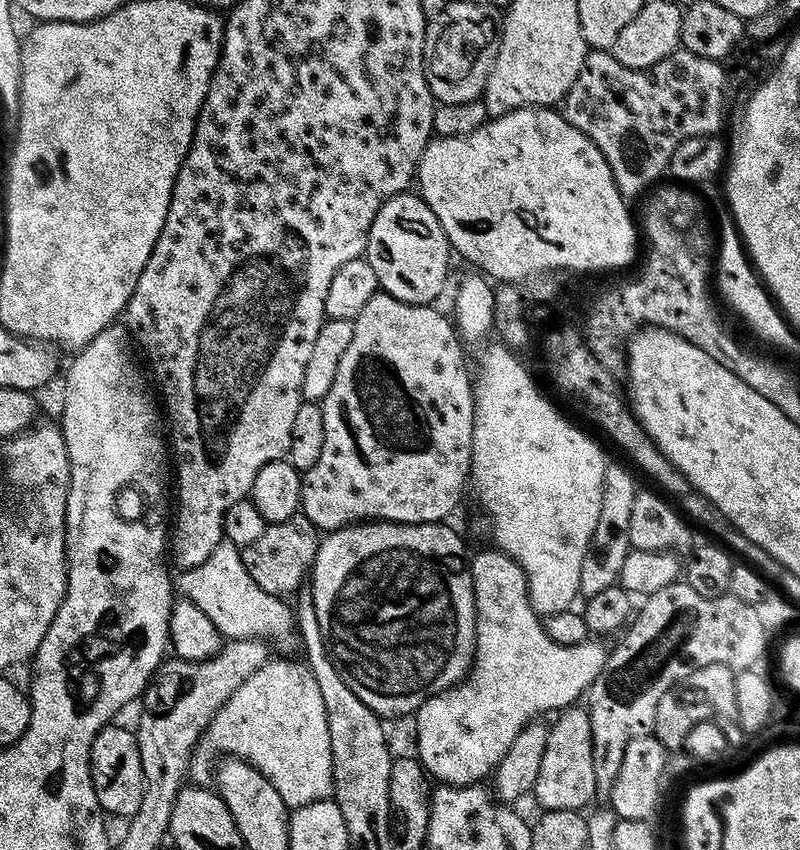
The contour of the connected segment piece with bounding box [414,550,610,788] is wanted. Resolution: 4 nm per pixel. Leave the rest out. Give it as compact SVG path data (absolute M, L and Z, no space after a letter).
M499 550L491 551L480 552L476 557L473 555L470 560L474 594L476 595L476 658L472 670L468 673L466 679L457 684L455 688L444 692L440 696L430 698L414 716L414 721L416 720L416 744L420 747L418 759L424 765L425 772L428 773L433 781L440 780L436 782L449 788L470 788L483 785L485 783L484 779L487 776L489 779L495 773L497 766L502 762L502 758L506 758L506 754L510 754L510 746L514 746L514 742L518 739L518 734L522 734L522 730L526 730L529 724L544 718L547 712L559 714L573 706L579 705L587 697L594 686L594 682L598 682L602 670L606 670L606 662L610 655L609 649L607 647L604 649L600 645L603 643L600 642L585 642L574 646L556 645L548 636L541 617L537 616L532 608L532 600L528 597L528 579L522 569L504 552Z

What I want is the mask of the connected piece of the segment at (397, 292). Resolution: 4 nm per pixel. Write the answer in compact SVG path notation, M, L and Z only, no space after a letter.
M405 194L386 202L374 218L366 258L387 295L398 302L432 306L448 284L448 263L454 260L454 249L427 202L419 195Z

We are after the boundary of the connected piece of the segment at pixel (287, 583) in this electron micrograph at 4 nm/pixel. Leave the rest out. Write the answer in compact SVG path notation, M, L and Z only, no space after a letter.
M297 516L286 523L269 525L254 548L243 549L243 562L258 586L271 596L284 598L286 594L293 595L303 587L315 565L319 545L318 530L303 516Z

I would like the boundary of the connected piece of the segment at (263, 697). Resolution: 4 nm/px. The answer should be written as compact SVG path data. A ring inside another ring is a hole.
M280 660L277 662L269 662L264 668L258 670L256 674L224 706L217 716L214 718L212 725L204 734L203 740L195 750L194 763L191 766L191 775L196 775L195 783L200 786L207 785L210 780L210 772L208 776L208 760L212 760L216 756L216 752L225 752L223 755L228 758L244 760L251 768L256 768L267 780L272 783L274 790L278 790L278 794L282 794L282 802L286 802L286 806L290 810L305 808L311 804L317 804L323 800L333 799L336 787L334 786L334 750L330 742L330 722L326 714L326 702L322 702L322 690L318 690L318 682L314 682L314 674L308 669L307 663L291 664L288 660Z

